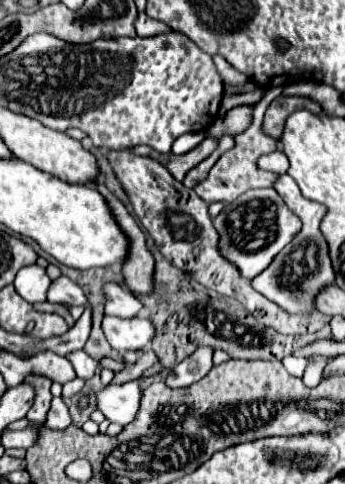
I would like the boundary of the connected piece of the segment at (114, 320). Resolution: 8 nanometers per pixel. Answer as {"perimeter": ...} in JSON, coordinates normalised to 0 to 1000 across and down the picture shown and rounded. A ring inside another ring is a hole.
{"perimeter":[[[301,655],[301,692],[336,725],[417,725],[452,696],[452,676],[429,655],[383,655],[377,663],[348,655]]]}

